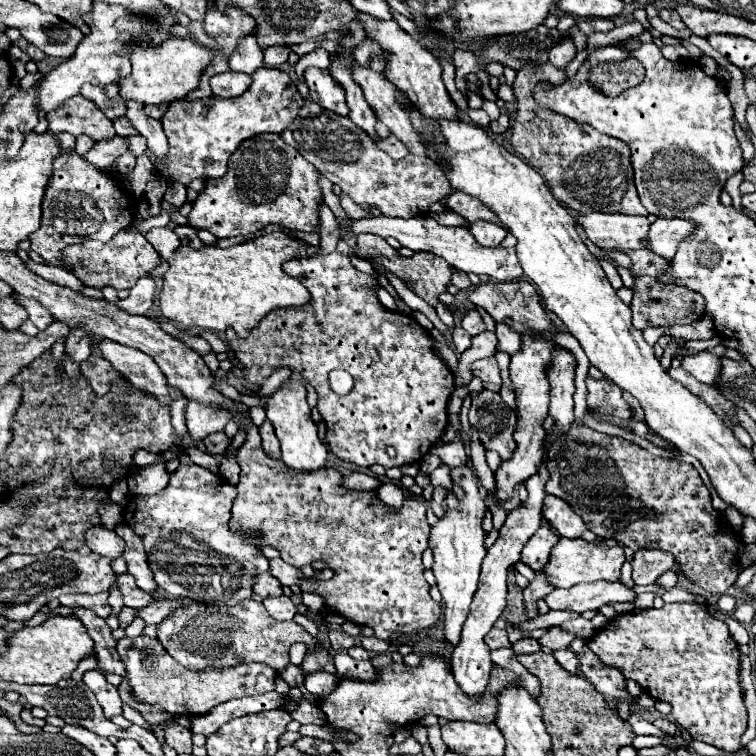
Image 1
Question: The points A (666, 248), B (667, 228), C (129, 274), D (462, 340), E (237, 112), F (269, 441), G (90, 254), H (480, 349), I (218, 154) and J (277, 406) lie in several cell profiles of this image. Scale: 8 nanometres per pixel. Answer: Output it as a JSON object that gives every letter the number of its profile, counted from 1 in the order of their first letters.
{"A":1,"B":1,"C":2,"D":3,"E":4,"F":5,"G":2,"H":6,"I":4,"J":7}

